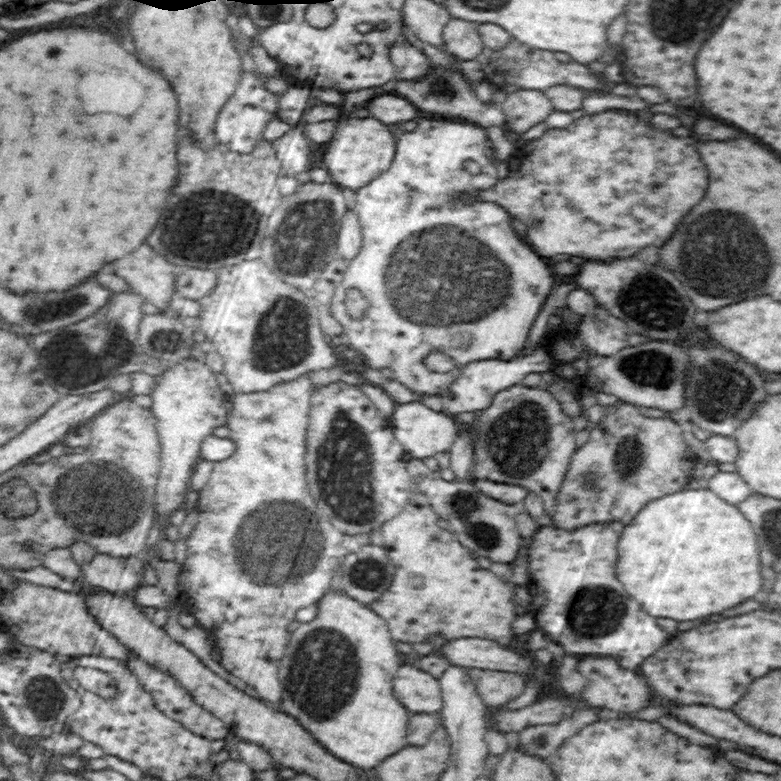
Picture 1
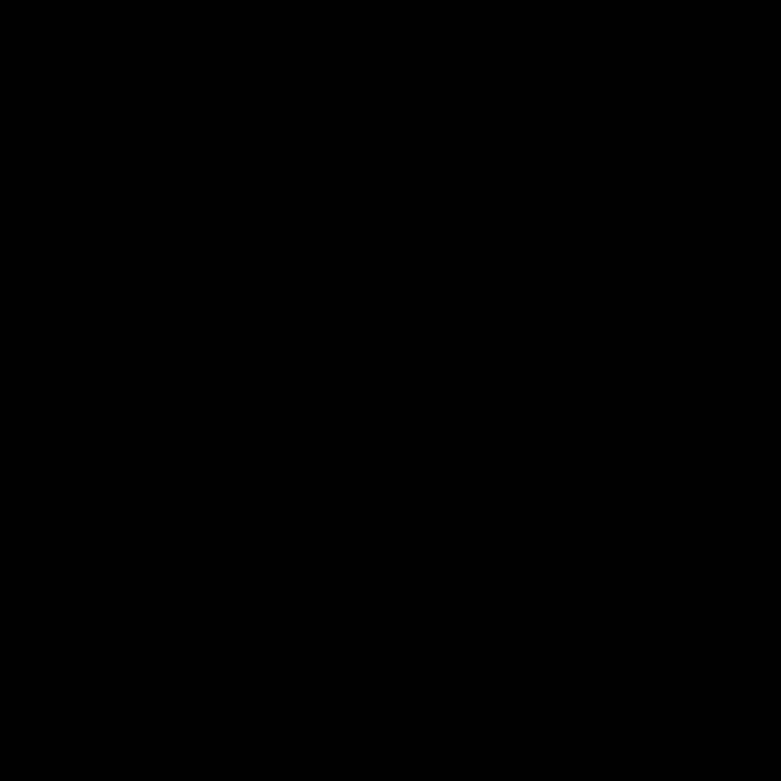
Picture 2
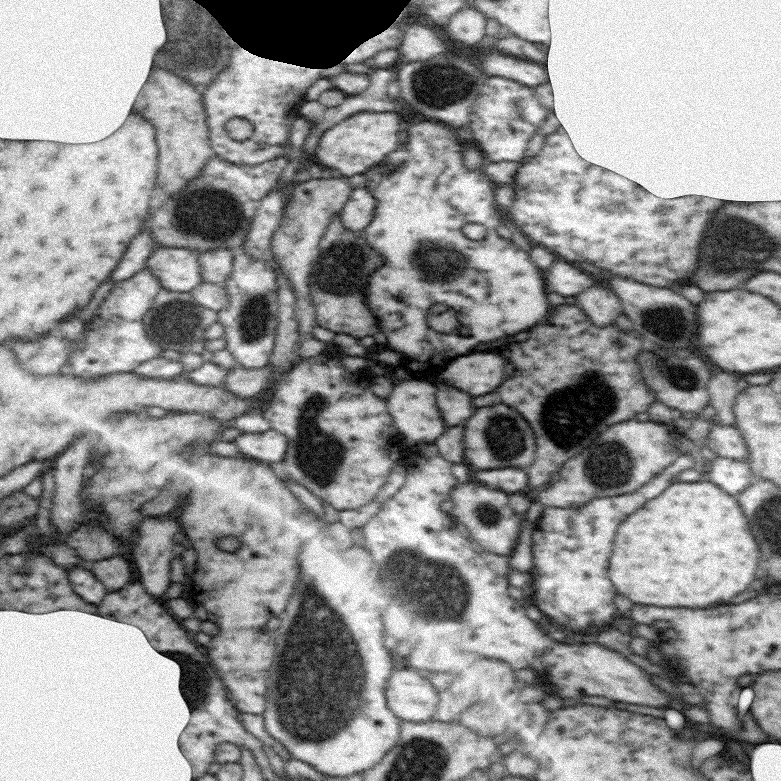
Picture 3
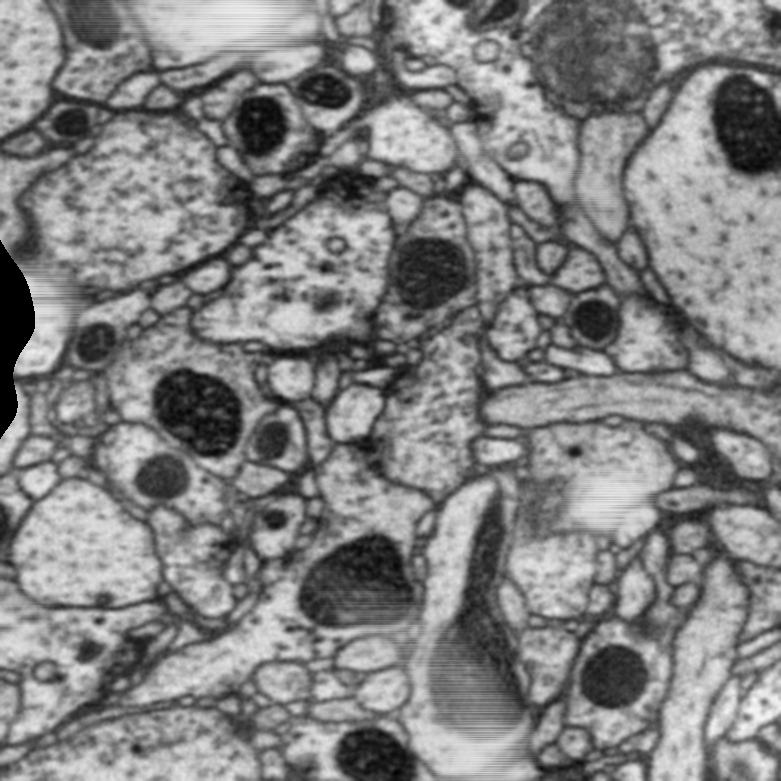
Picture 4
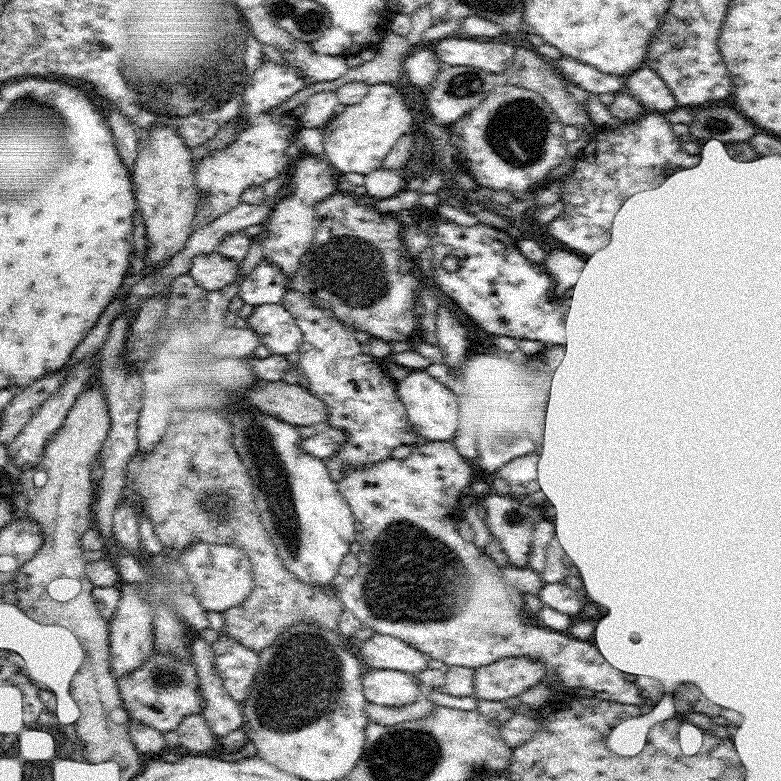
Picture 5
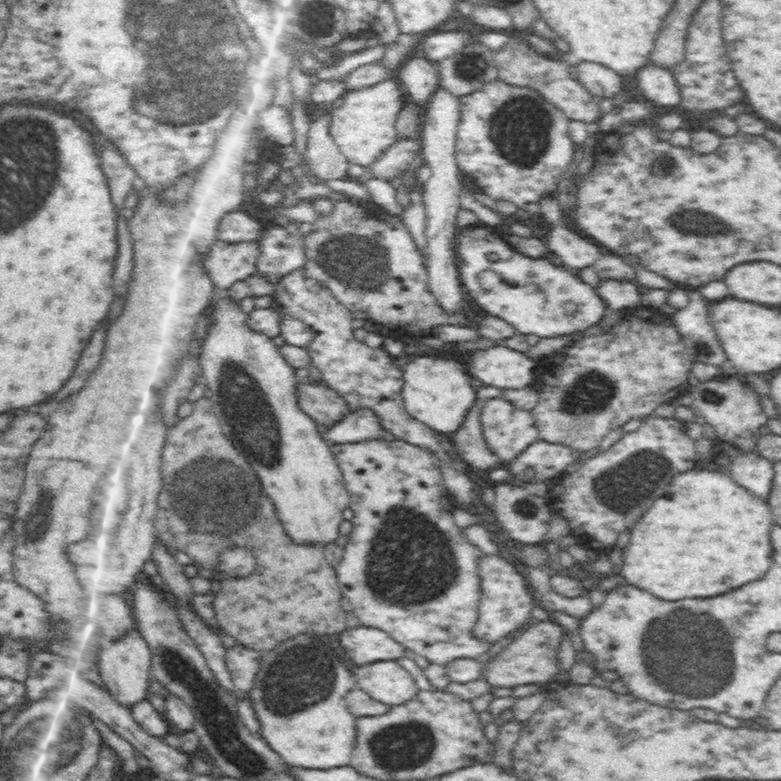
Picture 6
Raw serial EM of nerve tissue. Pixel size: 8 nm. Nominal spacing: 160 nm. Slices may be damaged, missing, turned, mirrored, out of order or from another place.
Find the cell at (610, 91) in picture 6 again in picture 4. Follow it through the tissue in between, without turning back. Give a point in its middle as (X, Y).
(198, 76)

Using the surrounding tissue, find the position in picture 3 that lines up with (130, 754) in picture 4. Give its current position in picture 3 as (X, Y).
(643, 749)

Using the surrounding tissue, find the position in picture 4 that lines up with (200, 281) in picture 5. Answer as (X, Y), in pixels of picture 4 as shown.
(580, 281)

